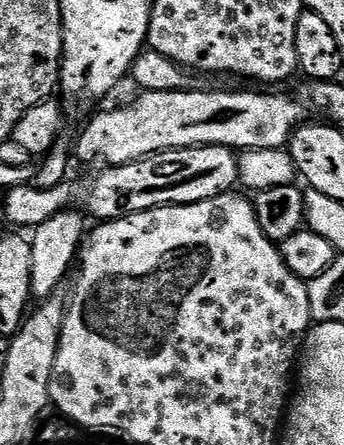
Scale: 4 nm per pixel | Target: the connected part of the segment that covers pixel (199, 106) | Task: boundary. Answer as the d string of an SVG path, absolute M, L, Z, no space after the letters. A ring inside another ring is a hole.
M175 90L174 92L144 92L139 95L141 98L137 102L132 102L128 107L120 106L117 110L108 110L105 114L96 114L88 122L88 127L80 134L80 139L74 146L74 154L84 162L92 162L95 158L101 158L108 166L125 166L128 162L140 162L144 158L149 158L151 154L156 154L160 150L181 150L191 146L228 146L231 150L243 152L245 150L283 150L292 140L292 134L305 121L305 103L299 102L296 98L291 98L288 94L251 94L248 90Z

